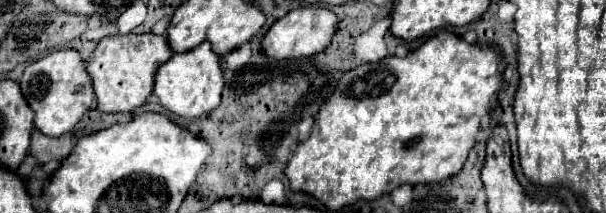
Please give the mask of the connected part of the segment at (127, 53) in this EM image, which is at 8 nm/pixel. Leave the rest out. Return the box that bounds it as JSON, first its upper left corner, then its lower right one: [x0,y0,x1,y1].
[87,34,173,112]

